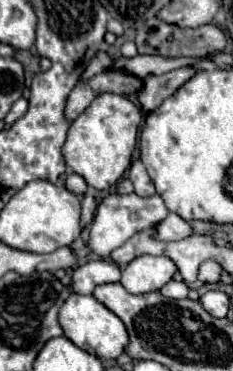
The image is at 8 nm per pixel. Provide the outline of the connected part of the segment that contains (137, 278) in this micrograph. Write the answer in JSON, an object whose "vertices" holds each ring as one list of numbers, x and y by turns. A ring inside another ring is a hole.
{"vertices":[[140,255,126,265,120,283,132,295,144,295,162,289,176,273,172,259,164,255]]}

